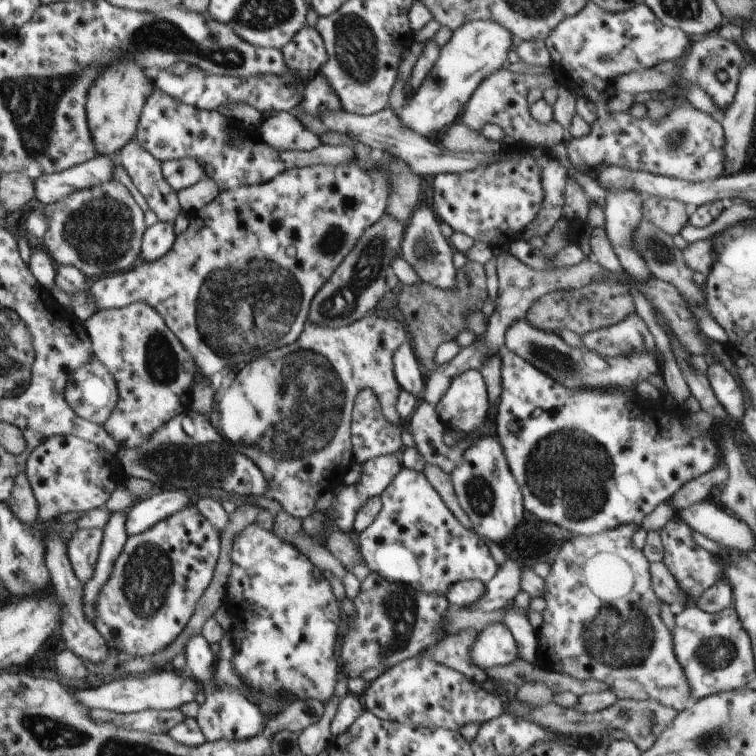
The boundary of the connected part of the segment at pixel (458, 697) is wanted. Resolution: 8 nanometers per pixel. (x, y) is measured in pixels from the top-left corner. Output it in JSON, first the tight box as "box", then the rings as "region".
{"box":[362,655,504,732],"region":[[[421,655],[385,669],[367,684],[362,694],[364,710],[379,720],[443,728],[451,732],[457,732],[467,722],[487,723],[504,712],[497,695],[491,696],[481,688],[479,696],[479,686],[471,679]]]}

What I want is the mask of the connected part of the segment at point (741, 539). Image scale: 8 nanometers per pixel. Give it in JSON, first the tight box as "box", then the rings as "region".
{"box":[678,501,755,552],"region":[[[702,501],[691,504],[689,508],[681,508],[678,514],[681,521],[695,533],[725,549],[743,552],[755,548],[755,540],[749,526],[737,520],[736,516],[729,516],[717,510],[712,503]]]}

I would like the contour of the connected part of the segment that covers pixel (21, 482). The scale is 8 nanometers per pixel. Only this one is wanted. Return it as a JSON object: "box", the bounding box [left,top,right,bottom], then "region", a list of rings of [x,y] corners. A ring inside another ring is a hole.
{"box":[8,472,40,525],"region":[[[21,472],[16,479],[16,487],[8,504],[11,512],[25,524],[36,525],[40,521],[38,501],[26,472]]]}

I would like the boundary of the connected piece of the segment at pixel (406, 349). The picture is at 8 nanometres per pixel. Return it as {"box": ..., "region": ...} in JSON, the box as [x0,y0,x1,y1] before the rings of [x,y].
{"box":[392,342,424,397],"region":[[[409,342],[401,344],[399,350],[392,356],[392,369],[395,371],[395,378],[400,390],[420,397],[423,391],[424,378],[417,366],[415,356]]]}

